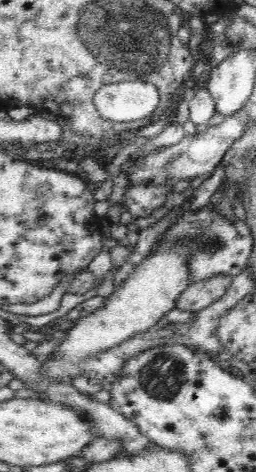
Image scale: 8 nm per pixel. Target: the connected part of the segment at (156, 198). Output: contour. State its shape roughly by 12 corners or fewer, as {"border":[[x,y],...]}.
{"border":[[150,182],[126,187],[121,204],[148,217],[166,203],[172,186]]}

